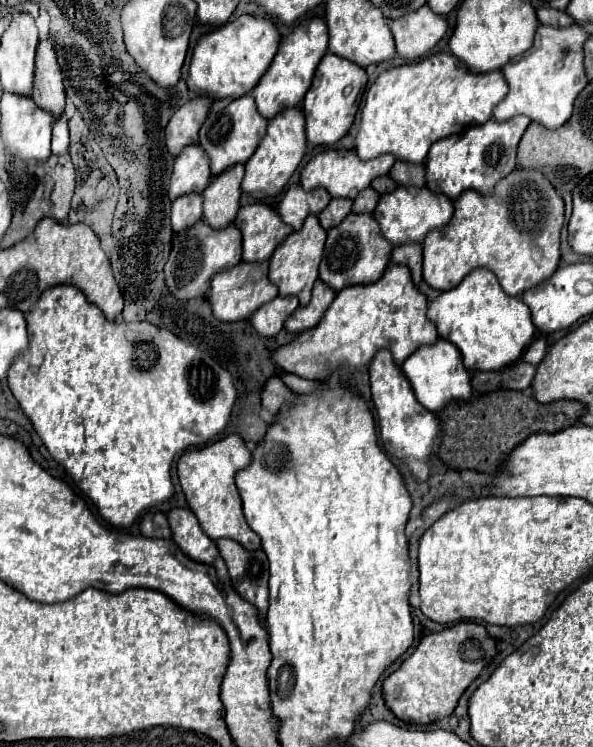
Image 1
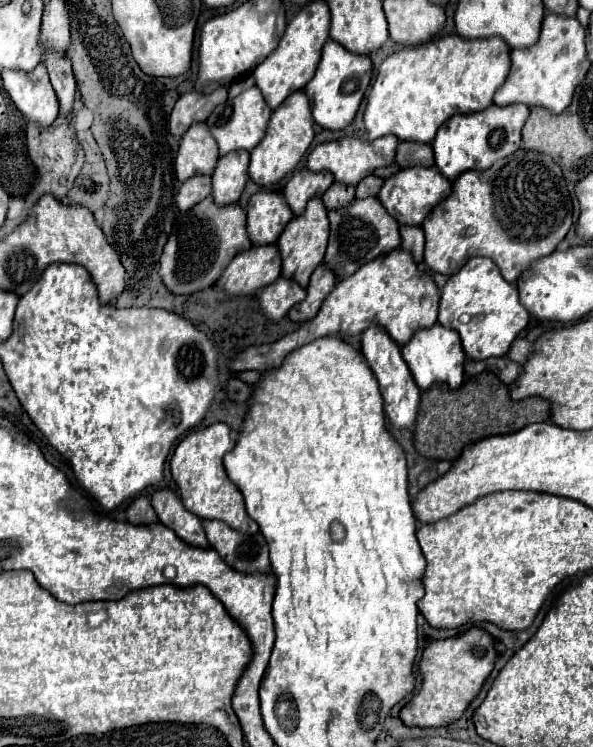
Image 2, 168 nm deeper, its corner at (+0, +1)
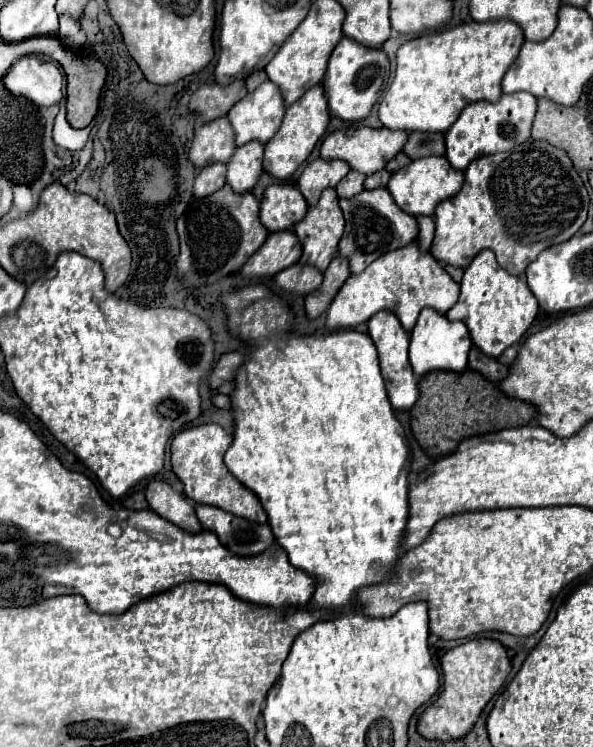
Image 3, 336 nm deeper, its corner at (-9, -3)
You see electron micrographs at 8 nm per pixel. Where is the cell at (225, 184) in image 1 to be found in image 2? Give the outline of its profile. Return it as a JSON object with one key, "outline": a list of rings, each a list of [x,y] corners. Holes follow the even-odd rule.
{"outline":[[[236,151],[228,153],[218,159],[218,165],[212,173],[212,197],[216,205],[232,205],[240,199],[242,189],[248,181],[248,163],[250,153],[248,151]]]}

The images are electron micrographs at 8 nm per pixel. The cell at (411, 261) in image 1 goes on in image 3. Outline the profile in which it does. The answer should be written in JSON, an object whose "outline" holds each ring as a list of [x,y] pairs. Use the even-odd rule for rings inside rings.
{"outline":[[[417,217],[417,223],[419,223],[419,237],[417,237],[419,247],[423,251],[429,251],[433,235],[435,235],[435,221],[433,217]]]}

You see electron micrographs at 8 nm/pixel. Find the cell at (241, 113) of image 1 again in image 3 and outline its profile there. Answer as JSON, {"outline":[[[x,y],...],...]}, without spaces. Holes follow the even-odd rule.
{"outline":[[[263,81],[253,93],[247,93],[229,111],[229,121],[235,129],[237,145],[253,139],[267,143],[279,129],[285,113],[285,101],[273,81]]]}

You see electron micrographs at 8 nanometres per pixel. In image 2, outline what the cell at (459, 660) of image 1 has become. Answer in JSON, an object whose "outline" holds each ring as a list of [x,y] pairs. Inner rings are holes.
{"outline":[[[470,627],[468,631],[456,637],[432,641],[422,651],[422,659],[418,663],[418,673],[422,679],[420,689],[400,711],[400,719],[404,721],[404,725],[440,727],[460,719],[466,707],[470,705],[470,701],[482,689],[486,677],[490,675],[494,667],[494,657],[496,653],[494,653],[492,637],[478,627]]]}

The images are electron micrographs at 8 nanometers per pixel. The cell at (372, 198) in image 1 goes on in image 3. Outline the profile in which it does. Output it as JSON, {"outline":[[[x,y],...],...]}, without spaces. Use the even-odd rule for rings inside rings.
{"outline":[[[381,169],[381,173],[373,173],[365,179],[365,189],[377,189],[377,187],[385,187],[389,181],[391,173],[387,169]]]}

